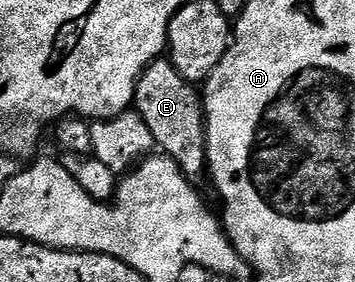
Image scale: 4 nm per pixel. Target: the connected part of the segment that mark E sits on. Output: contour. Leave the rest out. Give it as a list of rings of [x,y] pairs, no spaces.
[[[160,60],[148,66],[135,89],[134,109],[149,124],[156,147],[181,168],[187,178],[198,180],[207,169],[207,119],[205,102],[192,83],[187,82],[171,61]]]

